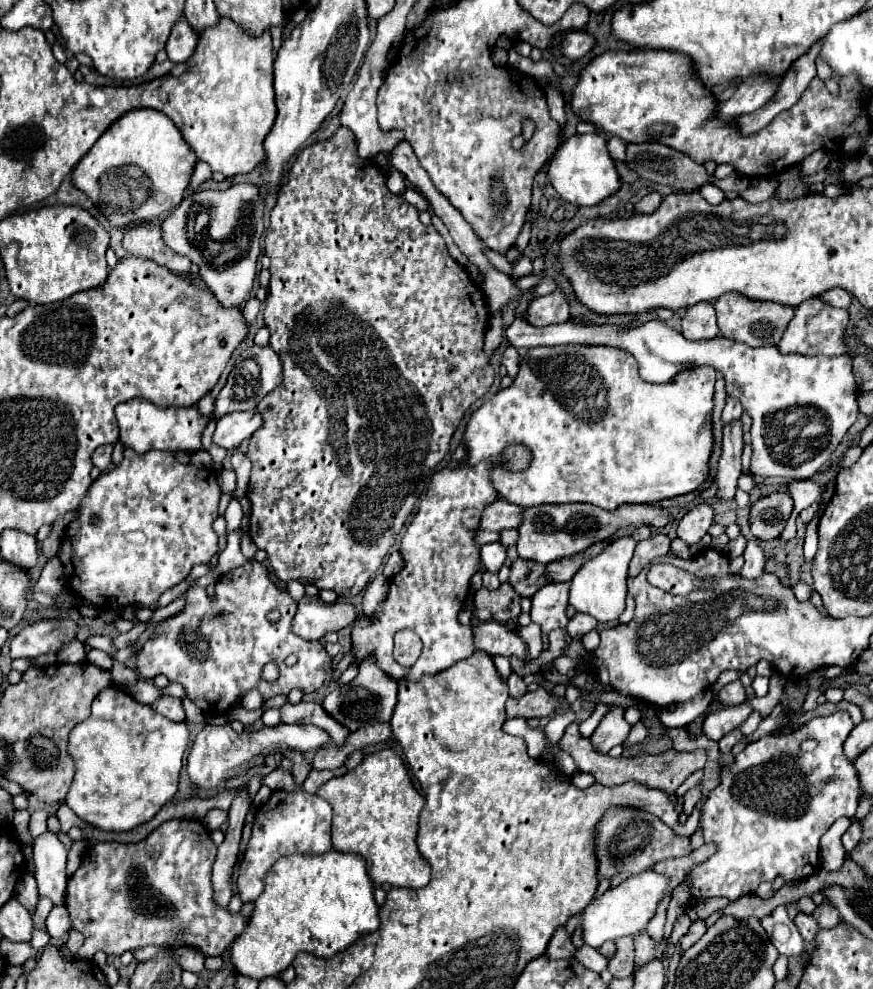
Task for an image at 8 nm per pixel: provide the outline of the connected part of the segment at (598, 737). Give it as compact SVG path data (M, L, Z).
M609 704L609 710L605 712L605 716L599 722L599 728L593 732L591 742L595 746L595 750L599 750L601 754L607 754L613 746L623 744L625 738L629 736L631 724L625 720L625 708L617 706L617 704Z

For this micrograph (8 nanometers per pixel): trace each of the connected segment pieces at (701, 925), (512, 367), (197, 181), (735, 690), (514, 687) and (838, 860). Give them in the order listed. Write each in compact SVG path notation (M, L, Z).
M695 920L693 926L689 928L689 932L679 940L679 946L681 946L683 950L691 948L691 946L705 934L705 930L707 930L707 928L705 928L705 922L703 922L703 920Z
M507 346L505 352L503 352L503 366L507 368L507 374L509 376L517 376L517 370L519 370L519 354L513 346Z
M197 162L195 166L195 172L193 172L193 178L191 178L191 186L189 186L189 192L187 194L193 194L195 190L199 190L199 186L211 178L211 170L209 170L209 164L205 162Z
M729 682L729 684L725 684L723 688L721 688L721 692L719 692L719 702L723 704L723 706L737 706L737 704L743 704L745 702L745 690L743 690L743 686L741 686L741 682Z
M511 672L507 684L509 684L509 694L511 694L513 698L519 698L519 696L523 696L523 694L527 692L527 684L525 684L525 680L523 680L519 674L513 674L513 672Z
M839 818L820 840L821 866L827 872L837 872L845 860L845 848L841 846L841 836L845 834L847 826L851 824L849 818Z

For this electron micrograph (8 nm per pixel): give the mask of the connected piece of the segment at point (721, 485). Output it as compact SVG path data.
M731 422L723 426L721 458L715 474L717 498L731 500L737 492L737 478L741 476L741 454L743 454L743 422Z

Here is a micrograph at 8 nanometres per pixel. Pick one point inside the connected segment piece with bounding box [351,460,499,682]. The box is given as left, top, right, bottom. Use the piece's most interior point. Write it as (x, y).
(439, 551)

